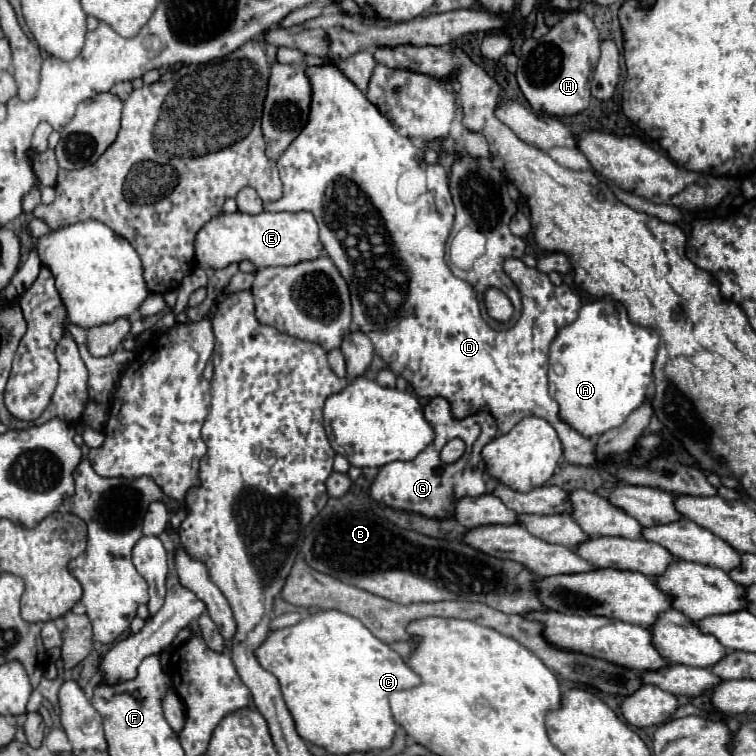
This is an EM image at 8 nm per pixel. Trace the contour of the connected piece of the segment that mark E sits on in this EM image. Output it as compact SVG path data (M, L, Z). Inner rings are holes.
M261 212L261 214L219 214L205 224L195 240L195 260L201 268L225 268L233 262L249 260L257 268L291 266L303 260L315 260L323 254L319 228L311 212Z

